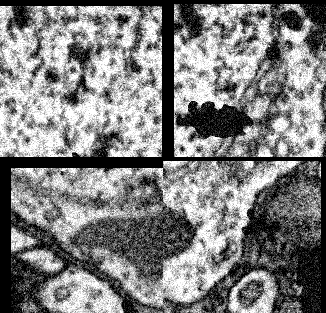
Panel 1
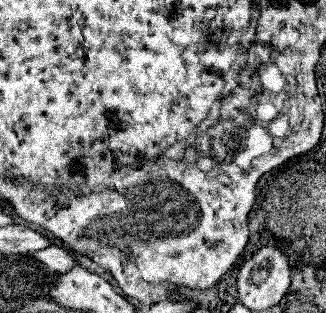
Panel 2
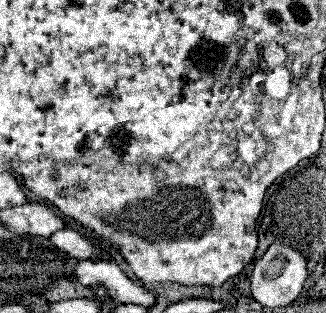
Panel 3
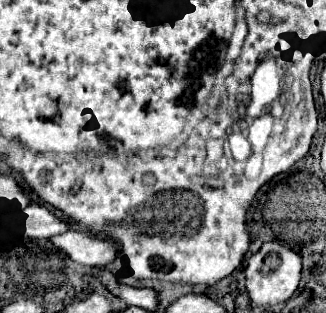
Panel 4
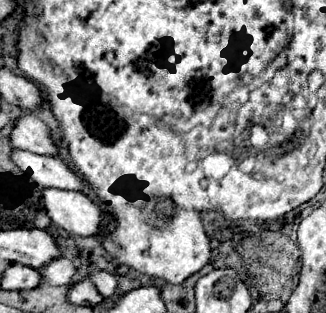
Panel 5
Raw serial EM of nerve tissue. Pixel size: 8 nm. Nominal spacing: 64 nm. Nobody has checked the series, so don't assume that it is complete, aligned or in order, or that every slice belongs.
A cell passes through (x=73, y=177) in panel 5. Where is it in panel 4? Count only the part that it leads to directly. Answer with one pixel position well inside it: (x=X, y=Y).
(x=37, y=222)

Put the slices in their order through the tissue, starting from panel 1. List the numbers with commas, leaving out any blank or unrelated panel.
1, 2, 3, 4, 5

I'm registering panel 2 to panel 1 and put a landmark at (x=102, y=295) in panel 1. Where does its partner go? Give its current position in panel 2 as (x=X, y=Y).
(x=94, y=292)

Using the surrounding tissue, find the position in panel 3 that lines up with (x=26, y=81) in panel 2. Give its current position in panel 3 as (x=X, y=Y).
(x=20, y=74)

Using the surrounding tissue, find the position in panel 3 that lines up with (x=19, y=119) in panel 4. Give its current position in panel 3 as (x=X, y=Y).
(x=10, y=123)

